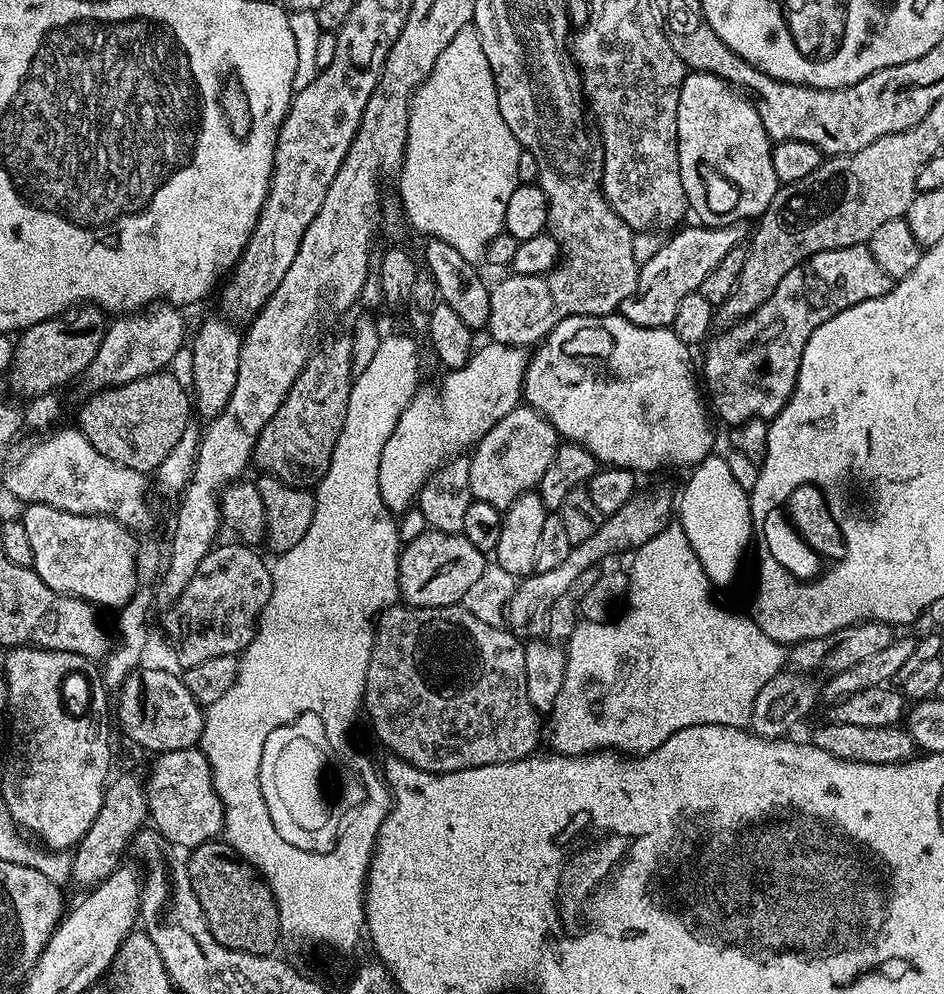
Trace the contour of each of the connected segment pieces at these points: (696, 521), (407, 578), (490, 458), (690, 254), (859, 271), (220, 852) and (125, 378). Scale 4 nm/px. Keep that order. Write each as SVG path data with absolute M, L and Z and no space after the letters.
M710 455L689 472L692 473L684 484L684 493L678 496L679 526L686 534L690 546L694 546L694 554L698 554L698 562L702 562L702 570L706 574L708 583L716 590L728 588L735 582L736 575L740 572L740 563L743 562L747 552L749 555L750 545L754 540L752 502L749 493L744 492L742 486L738 486L737 479L733 477L723 455Z
M427 530L414 541L403 545L400 554L400 590L403 603L413 608L451 608L464 599L466 590L478 582L486 567L485 553L480 552L462 534L452 535Z
M518 406L491 428L478 443L469 459L470 490L473 500L490 502L501 510L509 508L524 492L533 491L553 461L558 447L552 423L531 406Z
M747 223L731 224L721 228L695 226L681 227L681 232L673 231L669 240L661 243L658 254L645 264L639 265L636 274L636 289L620 303L619 315L625 316L634 326L647 328L667 328L674 322L674 313L686 294L698 292L706 274L730 254L730 250L741 247L749 239L750 228Z
M867 243L819 252L790 270L790 274L778 282L778 290L774 290L754 314L727 325L725 332L717 331L707 341L703 349L702 384L711 411L715 415L717 412L728 426L747 420L771 421L783 410L796 388L802 350L806 350L810 334L814 334L822 322L834 318L834 314L858 306L858 302L882 298L893 283L886 270L874 262Z
M223 839L207 840L191 849L186 856L186 867L190 886L198 898L198 906L202 906L202 914L206 918L206 926L222 946L235 952L245 952L255 956L271 956L277 951L282 933L280 931L280 911L276 905L276 895L257 872L253 864L248 864Z
M152 306L147 310L141 310L135 314L124 314L119 318L113 319L116 320L107 325L104 330L104 337L102 338L102 346L98 346L98 350L94 354L94 362L90 362L90 366L84 373L82 373L83 379L88 379L89 389L99 390L102 388L117 388L118 386L122 386L126 382L134 382L138 378L142 378L143 376L149 376L152 372L163 372L165 369L169 367L168 363L171 362L172 359L175 358L176 355L180 352L180 347L185 347L186 344L186 336L184 340L184 316L179 307L176 306Z

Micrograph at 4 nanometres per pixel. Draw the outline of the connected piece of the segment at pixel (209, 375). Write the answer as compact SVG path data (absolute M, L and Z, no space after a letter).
M219 318L220 320L204 320L200 324L200 329L196 332L196 337L191 337L190 348L192 344L192 384L190 380L190 392L194 397L194 408L197 413L200 412L202 415L206 416L205 418L213 418L218 415L220 411L226 406L226 402L230 402L230 394L234 394L234 382L238 382L238 354L240 353L240 342L242 339L242 332L239 327L231 319L228 318Z

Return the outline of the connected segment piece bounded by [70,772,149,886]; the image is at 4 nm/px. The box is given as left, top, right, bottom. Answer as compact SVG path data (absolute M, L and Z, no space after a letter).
M124 772L120 777L113 779L104 789L102 810L98 810L98 818L86 830L79 844L75 845L71 853L72 876L87 886L95 885L105 880L111 872L121 867L120 855L129 851L136 833L145 827L148 815L148 794L146 784L132 772Z

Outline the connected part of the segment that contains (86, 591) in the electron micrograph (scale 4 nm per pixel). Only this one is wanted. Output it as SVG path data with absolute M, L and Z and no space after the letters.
M29 504L23 510L32 567L50 590L77 596L101 609L119 610L129 604L138 590L138 547L129 529L108 516L70 514L45 504Z

